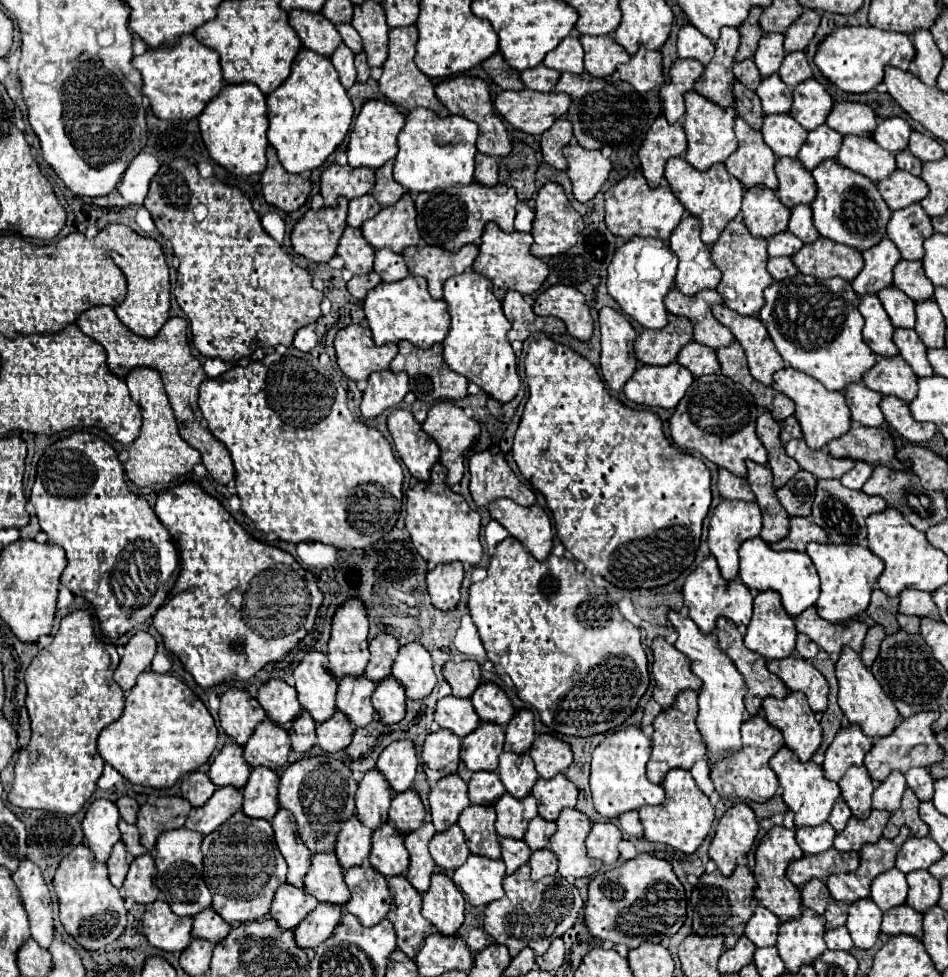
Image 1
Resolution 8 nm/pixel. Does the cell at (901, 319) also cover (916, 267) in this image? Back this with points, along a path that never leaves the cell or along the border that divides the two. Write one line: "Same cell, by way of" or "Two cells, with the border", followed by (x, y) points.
Two cells, with the border (893, 285), (896, 286), (896, 288), (902, 290), (902, 292), (904, 292), (906, 296), (909, 296), (915, 303)

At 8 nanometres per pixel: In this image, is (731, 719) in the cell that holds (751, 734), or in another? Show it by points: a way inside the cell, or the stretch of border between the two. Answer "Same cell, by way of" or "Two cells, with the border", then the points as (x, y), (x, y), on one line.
Two cells, with the border (710, 764), (715, 763), (715, 761), (718, 761), (721, 757), (727, 755), (729, 751), (738, 751), (742, 747), (741, 727), (747, 717)

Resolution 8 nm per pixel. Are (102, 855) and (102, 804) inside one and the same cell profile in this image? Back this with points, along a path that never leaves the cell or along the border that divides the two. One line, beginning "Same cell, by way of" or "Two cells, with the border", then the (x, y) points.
Same cell, by way of (96, 829)

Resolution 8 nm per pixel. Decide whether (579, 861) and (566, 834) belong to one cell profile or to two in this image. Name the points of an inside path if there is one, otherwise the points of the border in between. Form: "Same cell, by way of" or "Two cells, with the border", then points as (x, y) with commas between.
Same cell, by way of (571, 848)

